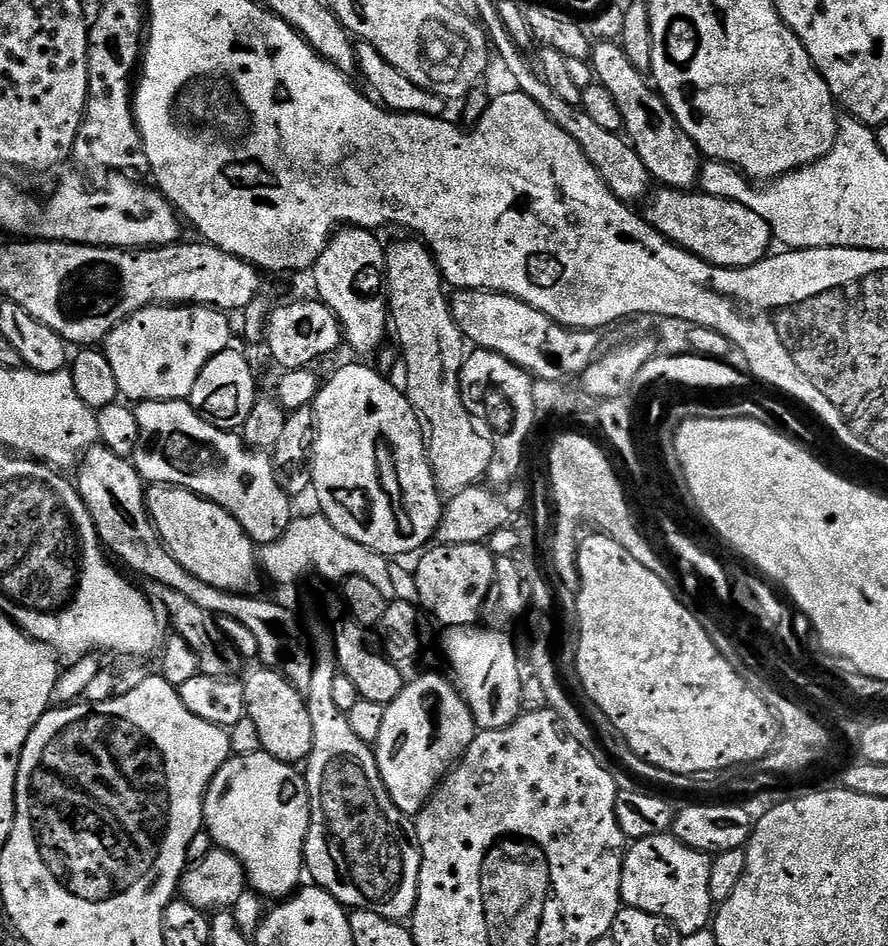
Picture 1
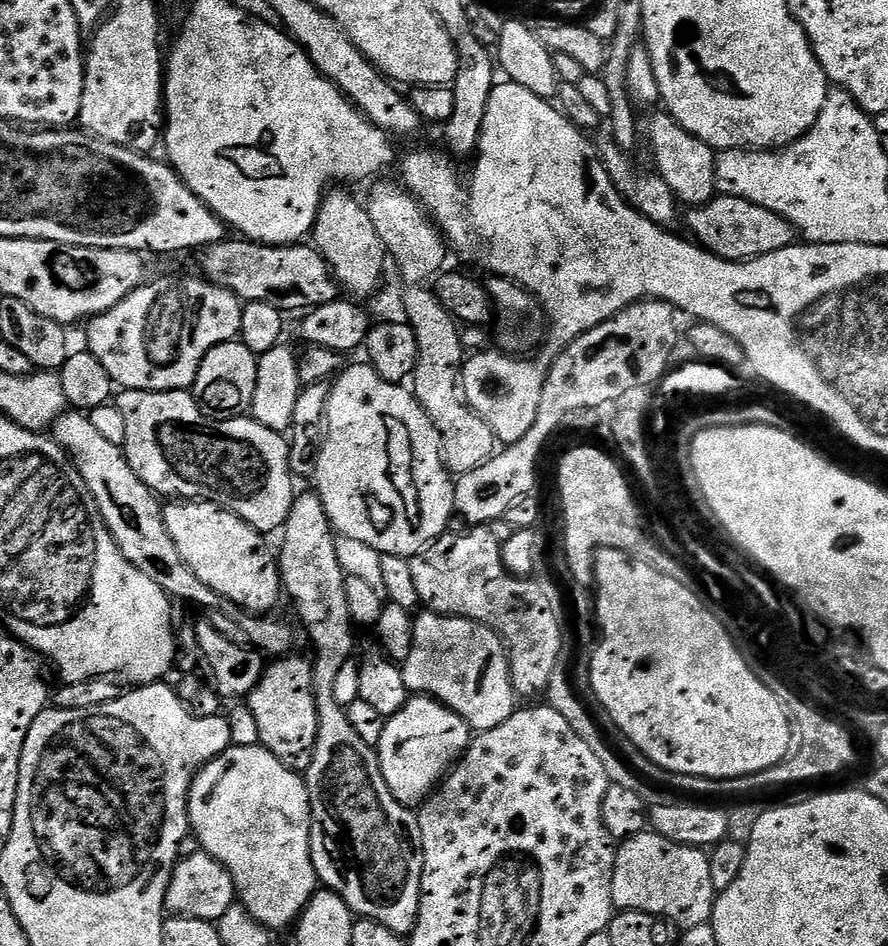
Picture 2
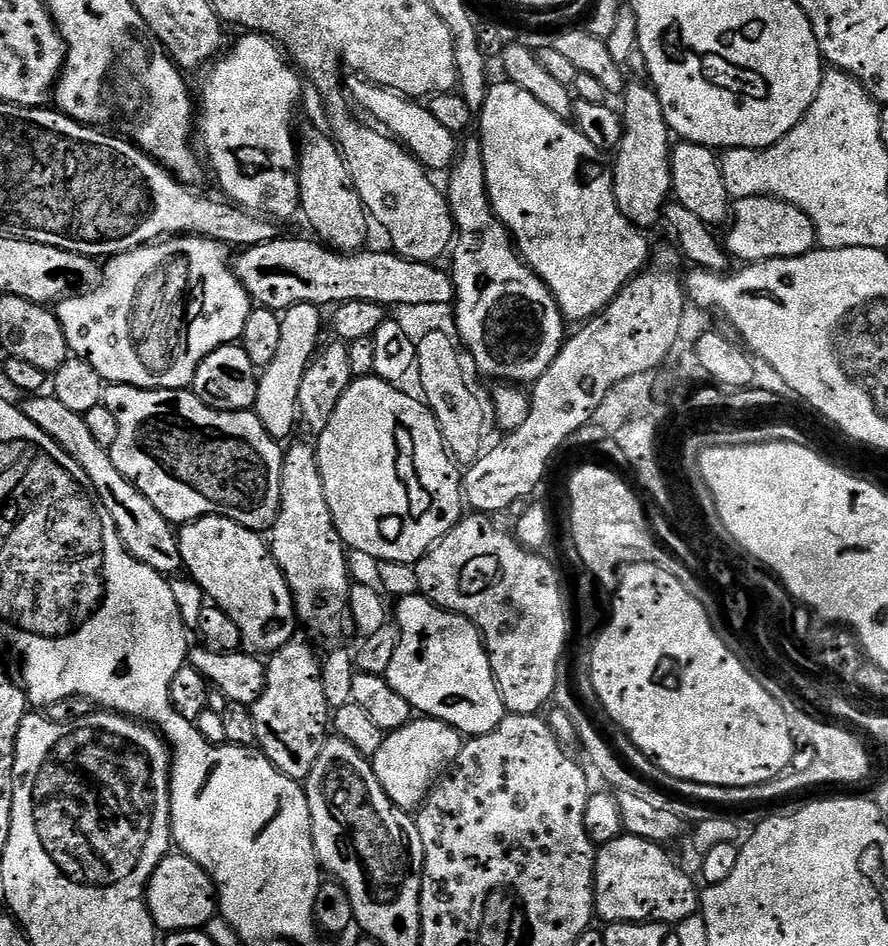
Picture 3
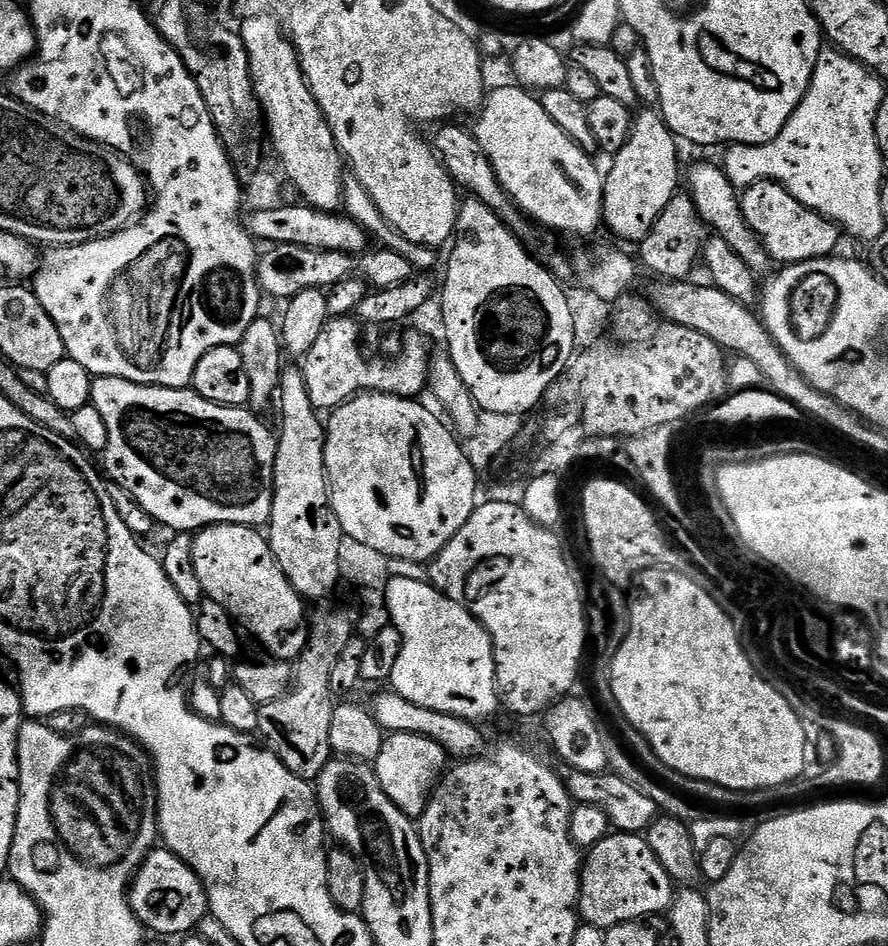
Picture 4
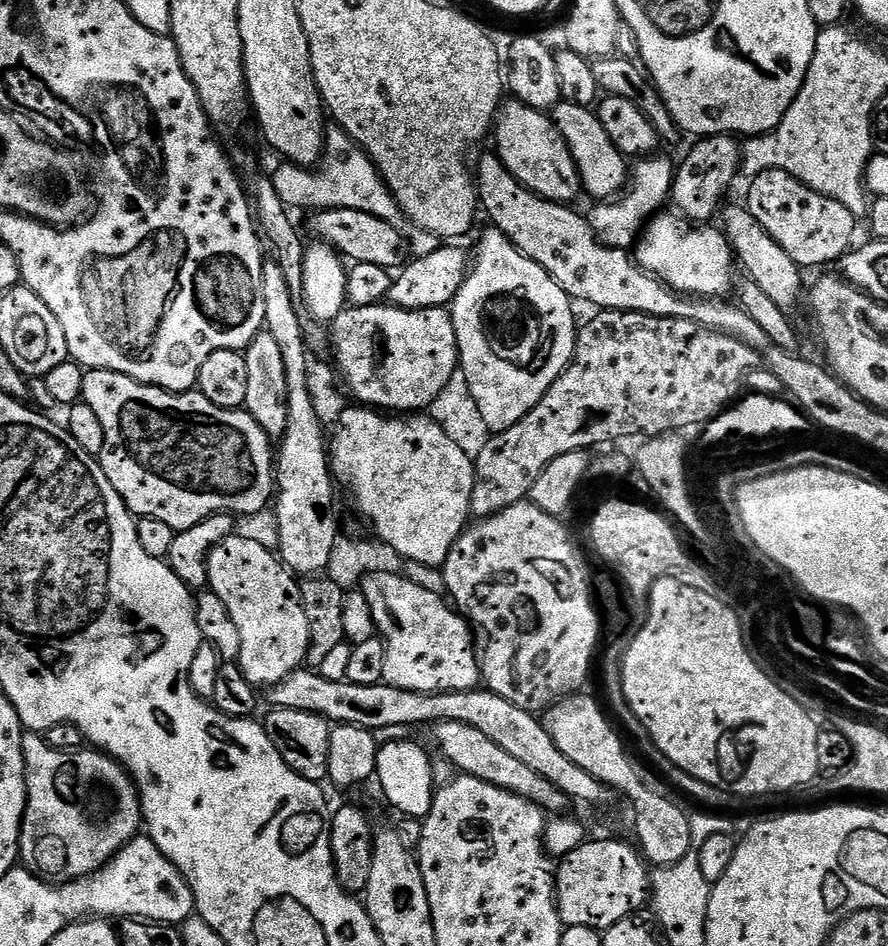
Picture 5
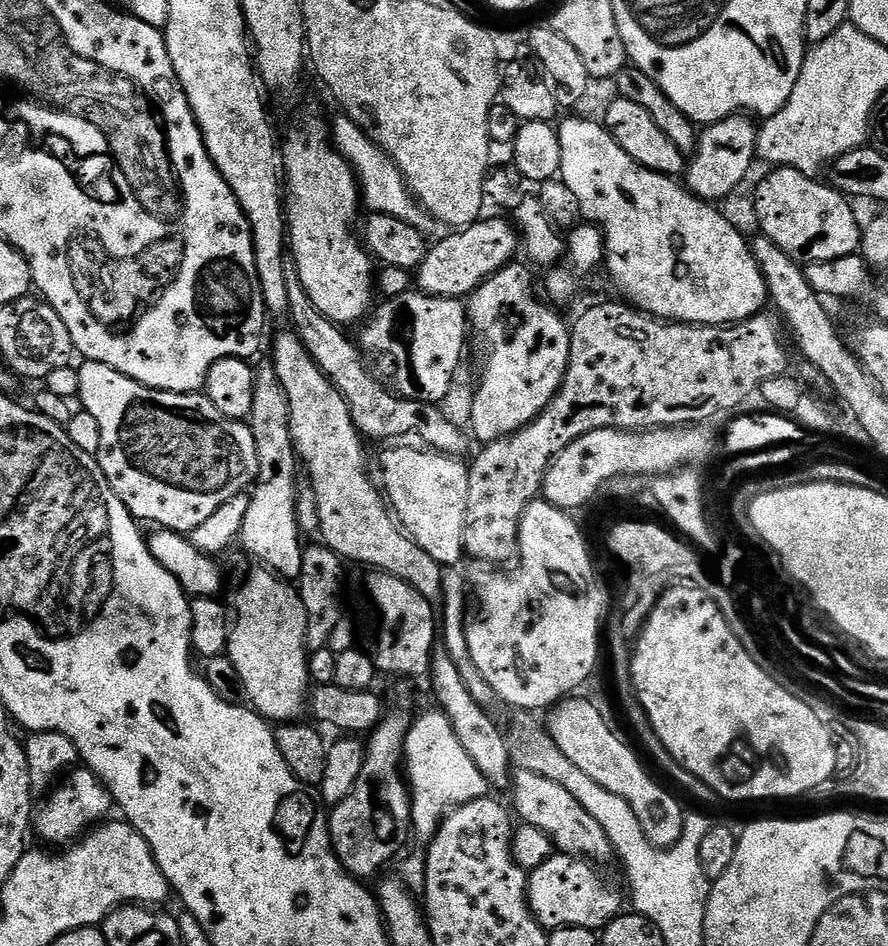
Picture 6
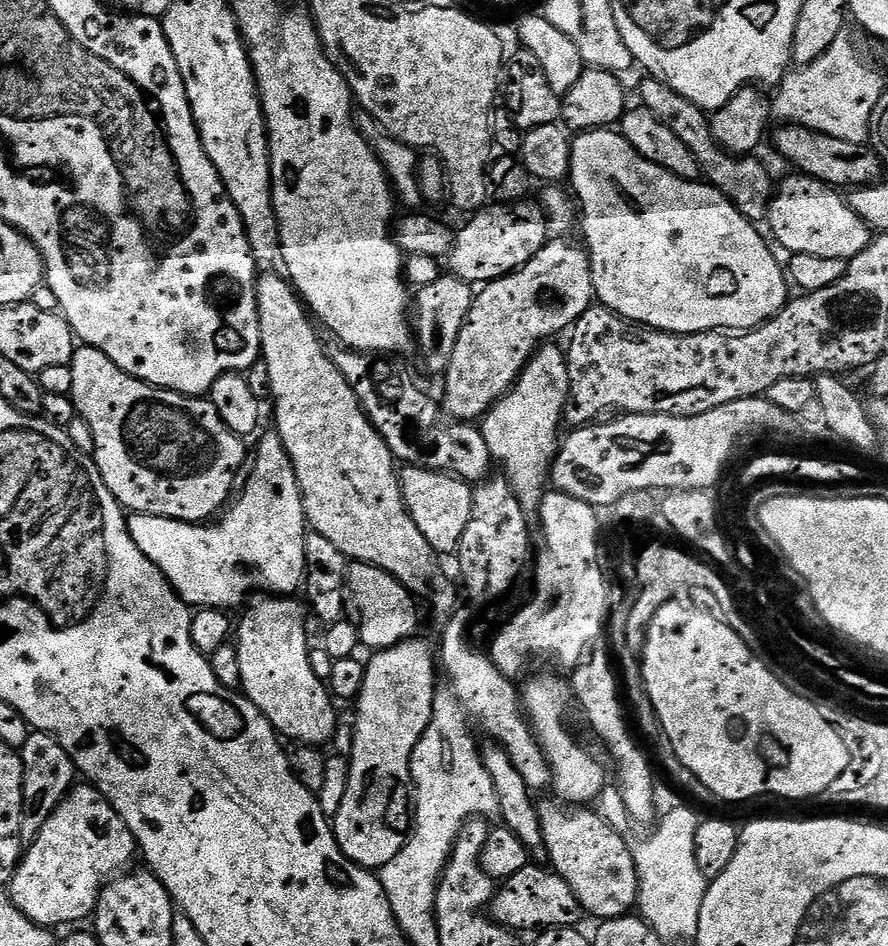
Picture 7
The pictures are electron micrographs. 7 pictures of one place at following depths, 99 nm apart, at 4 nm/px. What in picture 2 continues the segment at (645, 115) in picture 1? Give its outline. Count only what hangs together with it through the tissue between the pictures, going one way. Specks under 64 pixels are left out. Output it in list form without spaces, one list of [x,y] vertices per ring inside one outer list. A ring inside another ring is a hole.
[[[660,110],[648,120],[648,148],[656,159],[655,171],[665,180],[681,205],[699,206],[708,203],[717,195],[714,166],[716,152],[706,142],[690,134],[667,111]]]

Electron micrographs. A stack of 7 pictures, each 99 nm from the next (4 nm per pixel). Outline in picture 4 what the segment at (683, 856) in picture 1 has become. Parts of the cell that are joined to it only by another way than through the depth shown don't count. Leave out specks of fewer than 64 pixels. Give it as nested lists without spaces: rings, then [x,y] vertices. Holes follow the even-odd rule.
[[[613,831],[602,842],[587,849],[586,859],[580,869],[580,906],[578,916],[583,923],[593,924],[595,928],[605,930],[619,924],[631,924],[643,921],[644,916],[656,916],[659,912],[667,913],[674,899],[673,880],[662,868],[662,862],[655,857],[643,835],[635,832]]]

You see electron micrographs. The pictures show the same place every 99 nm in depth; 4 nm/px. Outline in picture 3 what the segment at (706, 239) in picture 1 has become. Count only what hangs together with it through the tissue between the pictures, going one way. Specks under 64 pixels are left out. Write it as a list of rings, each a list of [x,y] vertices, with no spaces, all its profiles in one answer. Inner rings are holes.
[[[751,196],[735,201],[727,228],[728,255],[748,264],[759,264],[761,260],[804,256],[818,244],[814,222],[810,222],[810,218],[802,210],[798,210],[798,206],[779,200],[776,196]]]

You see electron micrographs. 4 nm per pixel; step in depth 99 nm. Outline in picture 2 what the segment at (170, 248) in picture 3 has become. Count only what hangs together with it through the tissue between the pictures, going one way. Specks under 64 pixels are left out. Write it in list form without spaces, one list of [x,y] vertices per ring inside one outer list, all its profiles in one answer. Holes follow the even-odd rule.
[[[176,276],[173,280],[160,280],[157,284],[145,282],[122,298],[118,306],[87,321],[87,351],[92,352],[102,366],[106,366],[110,378],[121,389],[137,388],[143,392],[182,392],[191,389],[206,354],[214,350],[214,346],[239,337],[243,316],[240,297],[196,276]]]

